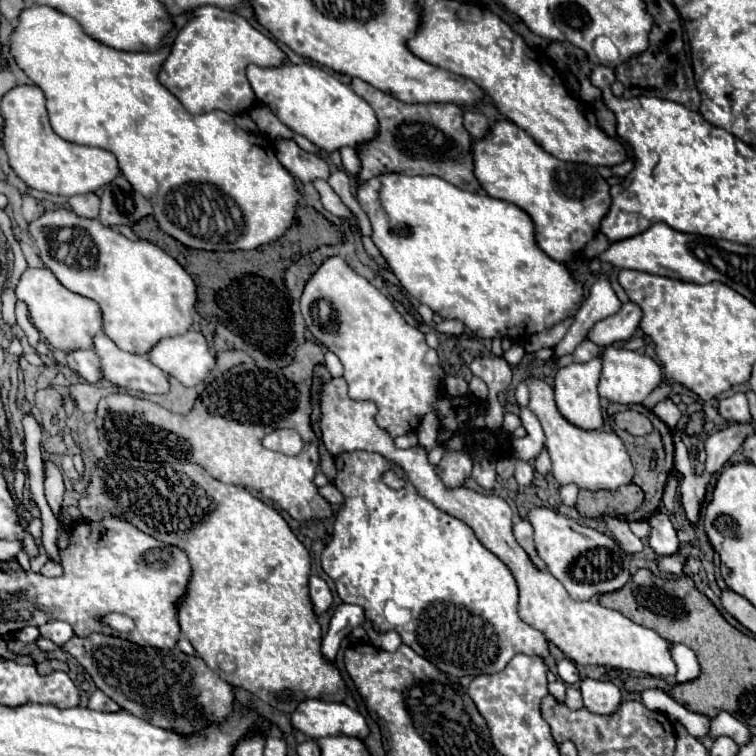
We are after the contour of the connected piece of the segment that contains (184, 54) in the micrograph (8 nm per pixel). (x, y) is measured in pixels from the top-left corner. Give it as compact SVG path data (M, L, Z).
M201 6L193 10L187 24L179 30L167 60L161 64L159 82L193 114L211 110L243 114L255 104L255 94L245 78L245 68L251 62L277 66L285 62L285 54L239 14L217 6Z

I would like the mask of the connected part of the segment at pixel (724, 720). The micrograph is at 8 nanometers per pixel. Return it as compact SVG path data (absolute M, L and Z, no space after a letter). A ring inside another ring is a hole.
M719 712L715 718L711 718L709 738L721 738L721 736L731 736L739 746L747 744L751 738L747 726L735 720L729 712Z

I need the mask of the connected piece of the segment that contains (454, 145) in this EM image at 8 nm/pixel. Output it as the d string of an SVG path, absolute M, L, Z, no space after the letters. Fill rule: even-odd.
M351 78L351 88L375 110L379 120L379 136L371 142L363 142L357 146L357 154L361 158L361 172L355 178L357 182L365 182L385 172L401 172L409 176L433 174L457 188L469 192L479 190L479 184L473 176L473 158L469 148L471 136L463 128L461 106L439 104L439 102L405 104L395 96L381 92L359 78Z

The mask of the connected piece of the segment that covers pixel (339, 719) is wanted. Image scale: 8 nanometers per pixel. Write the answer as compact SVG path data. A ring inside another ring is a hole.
M301 700L291 712L291 724L313 740L339 734L363 740L369 734L365 718L341 702Z

